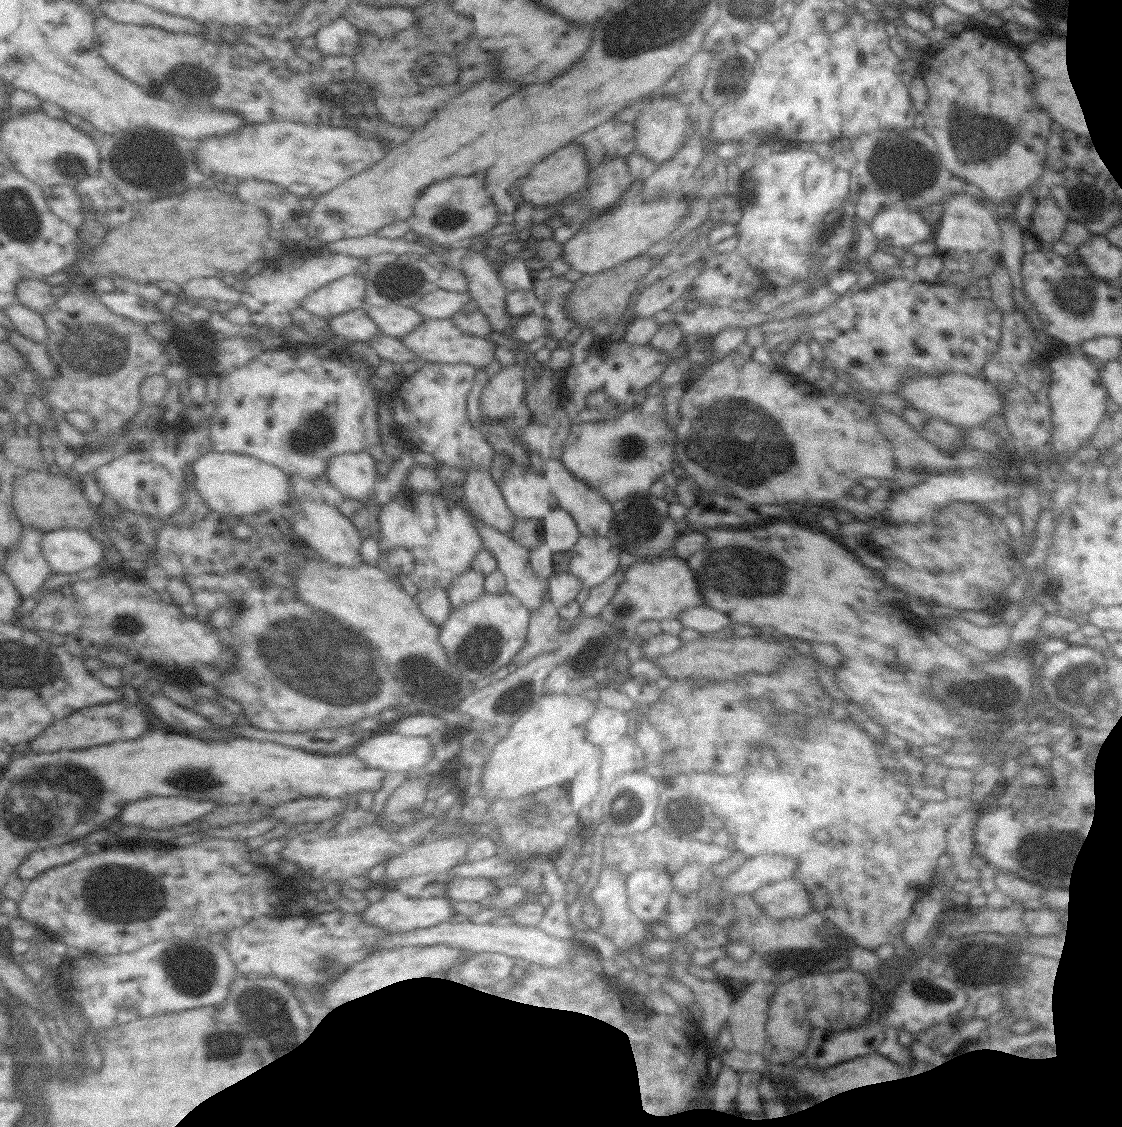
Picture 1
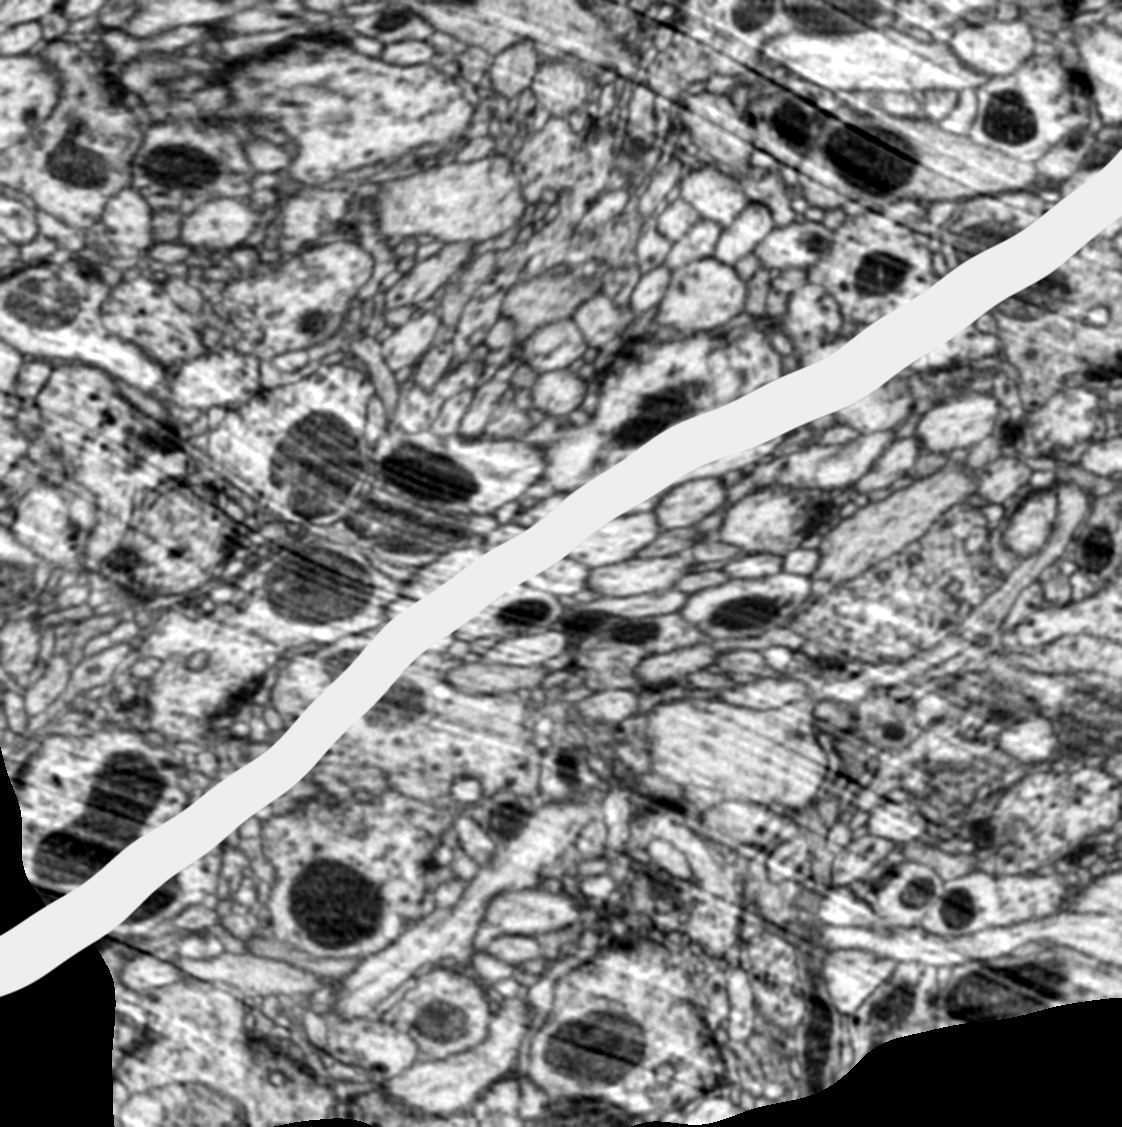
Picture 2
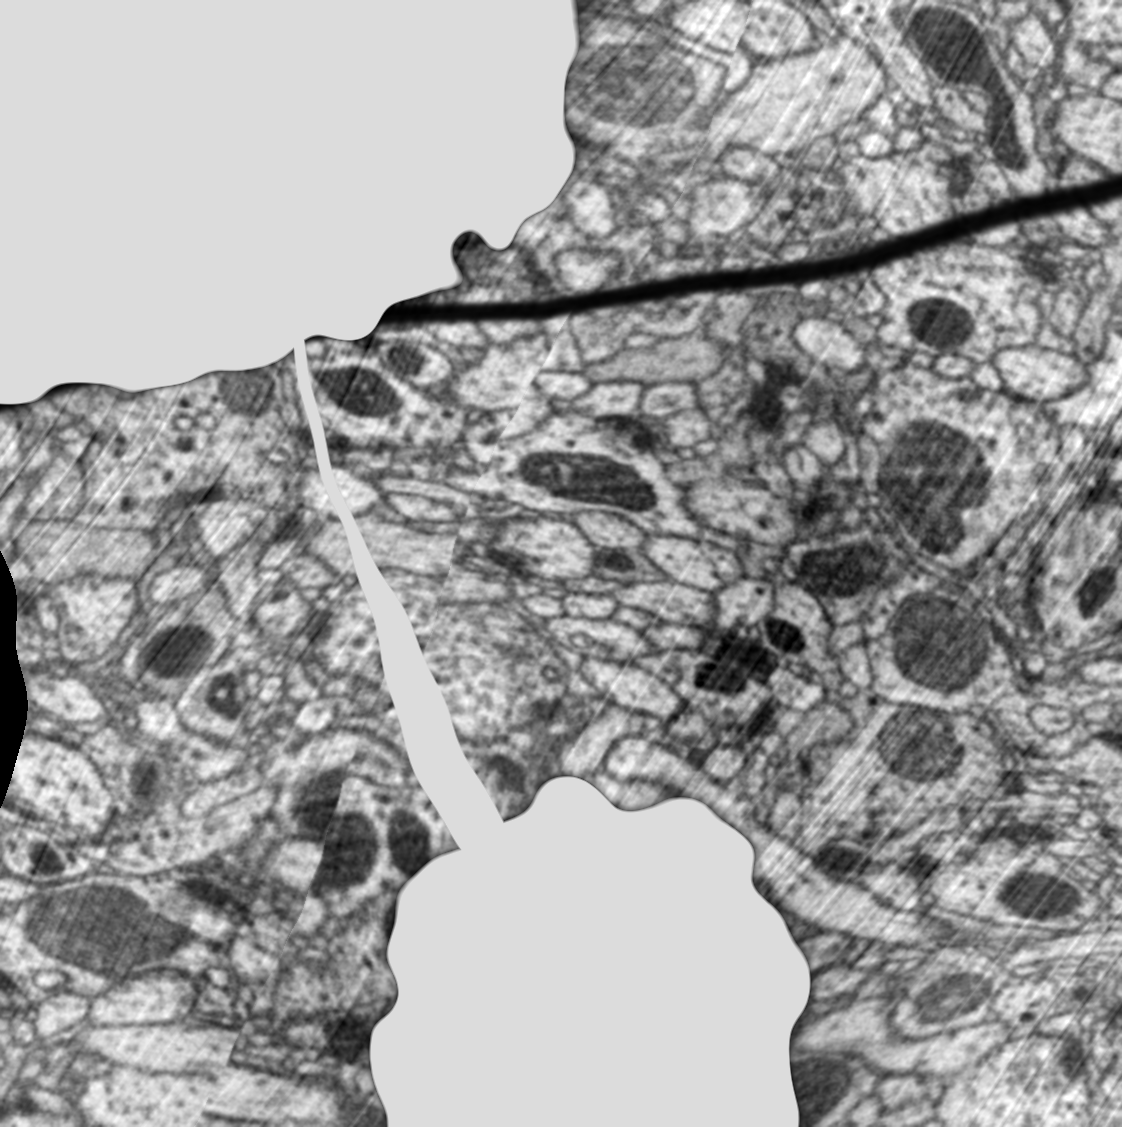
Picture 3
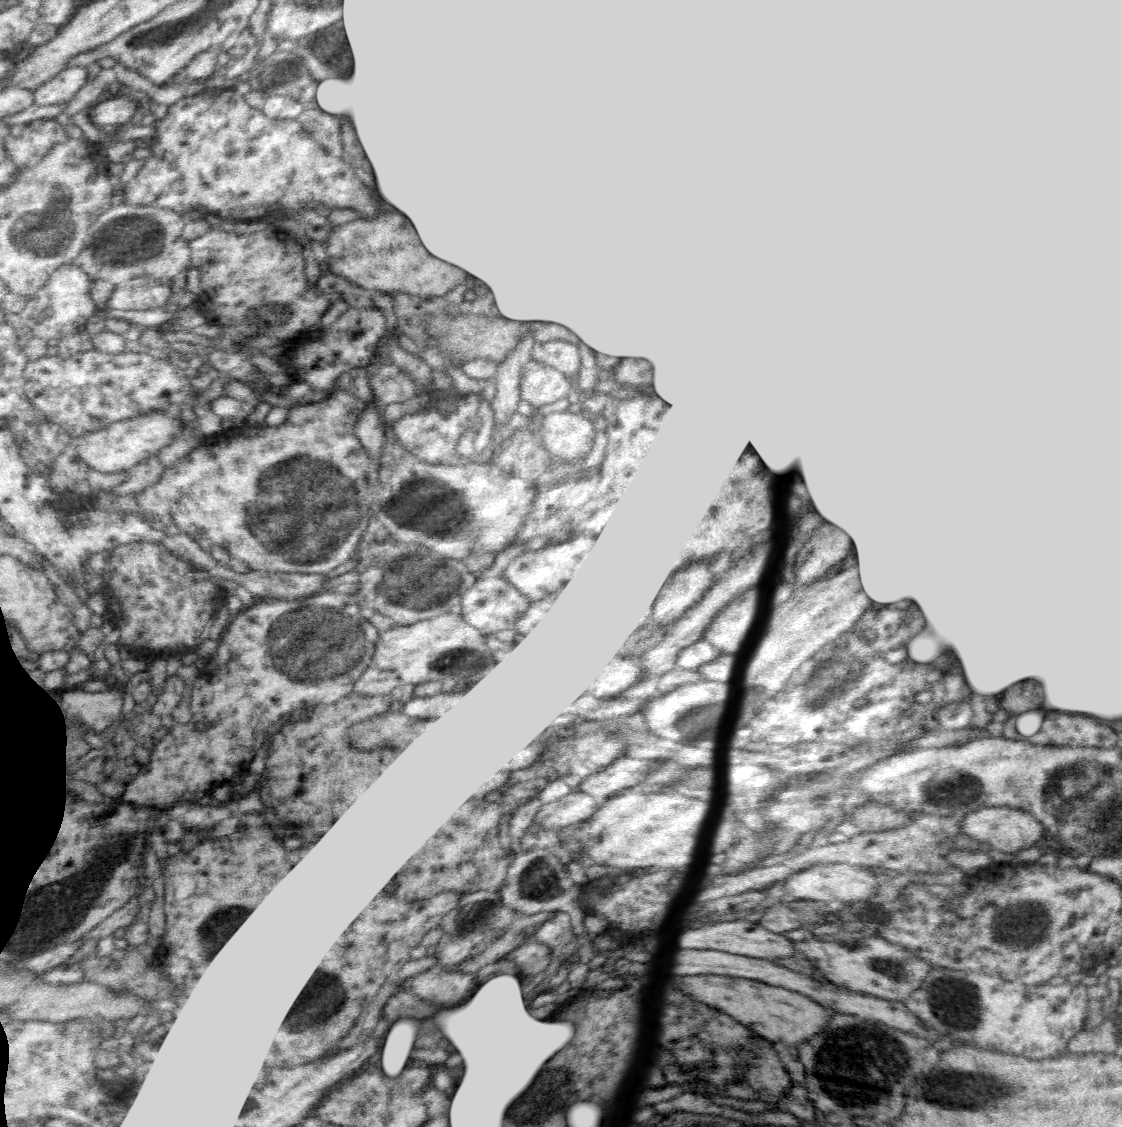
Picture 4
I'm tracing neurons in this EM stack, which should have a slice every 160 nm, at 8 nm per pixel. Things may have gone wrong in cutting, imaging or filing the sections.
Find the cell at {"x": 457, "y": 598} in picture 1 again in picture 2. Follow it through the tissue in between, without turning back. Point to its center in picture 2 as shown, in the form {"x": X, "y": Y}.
{"x": 755, "y": 566}

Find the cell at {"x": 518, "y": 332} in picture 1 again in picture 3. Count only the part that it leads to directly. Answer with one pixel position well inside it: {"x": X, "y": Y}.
{"x": 658, "y": 400}

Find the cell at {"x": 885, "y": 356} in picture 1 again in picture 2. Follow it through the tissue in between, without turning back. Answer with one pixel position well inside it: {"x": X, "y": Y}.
{"x": 143, "y": 311}

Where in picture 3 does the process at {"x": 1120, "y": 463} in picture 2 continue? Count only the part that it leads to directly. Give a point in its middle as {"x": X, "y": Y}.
{"x": 172, "y": 584}

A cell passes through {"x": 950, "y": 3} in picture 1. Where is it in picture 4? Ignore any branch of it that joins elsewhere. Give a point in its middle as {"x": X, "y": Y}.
{"x": 67, "y": 85}

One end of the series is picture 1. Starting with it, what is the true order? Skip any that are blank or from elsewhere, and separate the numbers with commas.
1, 4, 2, 3

